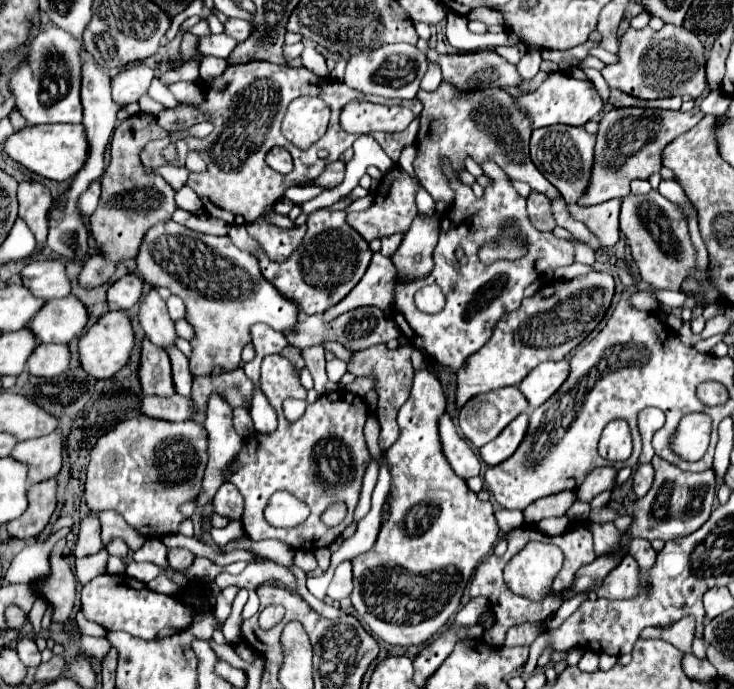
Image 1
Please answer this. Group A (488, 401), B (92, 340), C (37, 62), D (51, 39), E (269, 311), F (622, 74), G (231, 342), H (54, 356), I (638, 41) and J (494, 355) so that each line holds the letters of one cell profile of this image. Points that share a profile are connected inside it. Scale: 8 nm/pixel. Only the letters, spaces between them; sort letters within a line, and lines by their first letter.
A
B
C D
E G
F I
H
J

